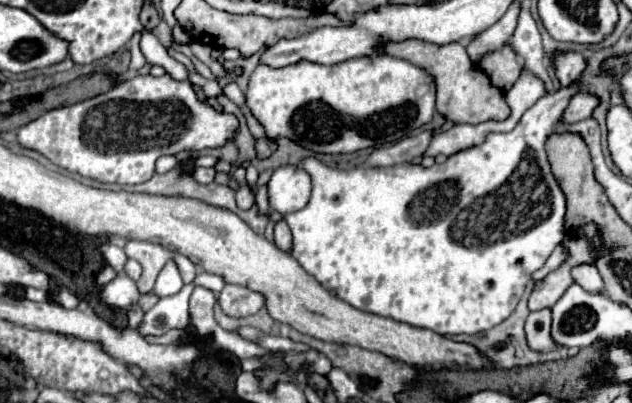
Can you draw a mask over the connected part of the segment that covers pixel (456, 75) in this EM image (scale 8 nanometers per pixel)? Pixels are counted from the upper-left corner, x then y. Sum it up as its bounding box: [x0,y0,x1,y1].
[381,40,509,124]

